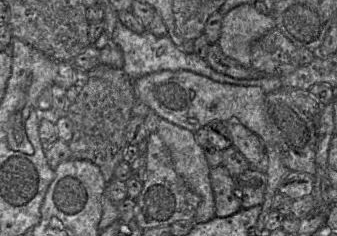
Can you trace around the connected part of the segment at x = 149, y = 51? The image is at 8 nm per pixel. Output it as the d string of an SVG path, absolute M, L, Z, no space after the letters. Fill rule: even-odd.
M119 20L117 21L112 34L112 42L120 47L124 58L122 70L130 77L132 81L154 72L160 72L164 70L187 70L208 77L211 80L219 83L229 83L238 86L260 87L266 92L266 94L283 89L283 85L279 77L261 76L254 79L237 79L216 72L208 65L205 59L200 58L194 53L187 54L180 51L168 35L157 37L148 30L138 34L125 27Z

